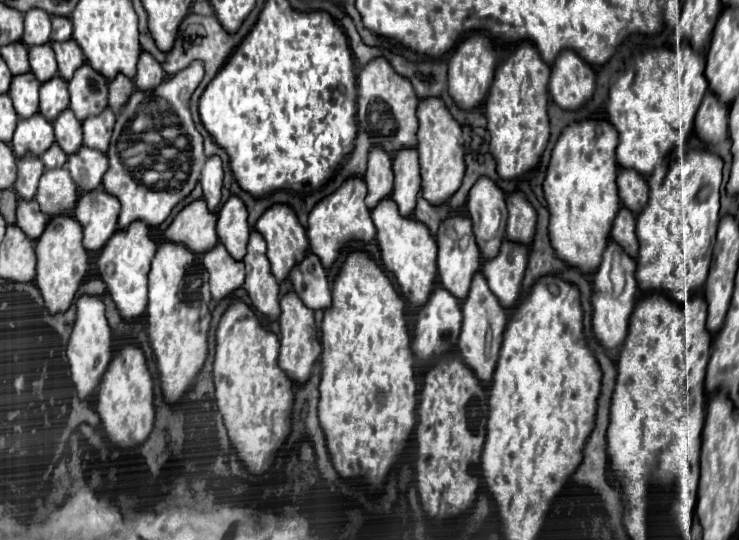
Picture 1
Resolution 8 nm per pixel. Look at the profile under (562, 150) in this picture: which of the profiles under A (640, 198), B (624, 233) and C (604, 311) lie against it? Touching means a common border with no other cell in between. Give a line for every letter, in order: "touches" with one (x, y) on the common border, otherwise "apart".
A: touches (617, 186)
B: touches (612, 222)
C: touches (601, 257)

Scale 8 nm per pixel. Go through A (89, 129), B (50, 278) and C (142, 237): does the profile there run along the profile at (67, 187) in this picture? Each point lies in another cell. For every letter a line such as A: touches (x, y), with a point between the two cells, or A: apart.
A: apart
B: touches (61, 214)
C: apart

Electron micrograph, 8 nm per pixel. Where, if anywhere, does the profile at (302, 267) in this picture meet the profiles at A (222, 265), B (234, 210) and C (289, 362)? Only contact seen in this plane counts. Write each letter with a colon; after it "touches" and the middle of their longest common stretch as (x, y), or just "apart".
A: apart
B: apart
C: touches (302, 301)

